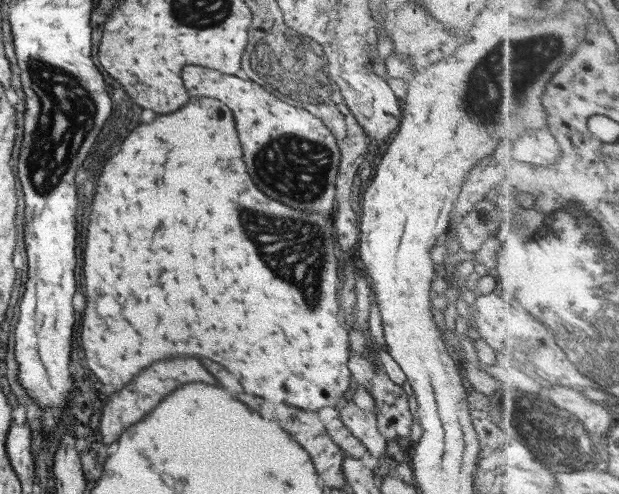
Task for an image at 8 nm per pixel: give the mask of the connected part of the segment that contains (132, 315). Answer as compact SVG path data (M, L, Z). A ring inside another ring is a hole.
M190 98L182 107L179 107L174 113L168 113L168 115L158 115L152 123L142 123L138 125L120 145L120 151L110 157L106 161L106 165L102 167L102 173L98 177L98 187L96 187L96 195L94 195L94 201L92 201L92 211L90 211L90 223L88 223L88 231L86 231L86 247L84 247L84 287L86 287L86 309L84 309L84 317L82 317L82 335L80 335L80 341L86 349L86 363L88 367L92 369L94 376L98 377L102 383L110 383L114 385L116 391L120 391L134 375L138 375L144 367L148 367L150 363L158 361L158 359L168 359L168 357L180 357L180 355L202 355L202 357L208 357L220 365L224 365L226 369L230 369L232 373L240 373L242 369L254 369L256 371L256 379L258 383L256 385L266 385L266 387L254 387L254 395L260 395L260 397L266 397L266 399L272 399L274 403L296 403L294 407L298 409L310 409L310 411L318 411L320 407L335 407L336 404L344 399L344 393L349 390L351 371L348 367L348 358L350 351L350 335L346 327L340 326L338 321L339 312L339 300L338 295L342 282L340 280L340 268L342 267L341 258L338 255L338 238L334 233L335 225L333 221L333 213L326 215L322 213L316 214L310 211L300 211L298 209L292 209L284 203L276 203L274 199L268 199L262 191L256 189L256 185L252 183L248 171L246 171L246 165L242 161L242 147L235 126L234 116L232 110L219 99L216 98Z

